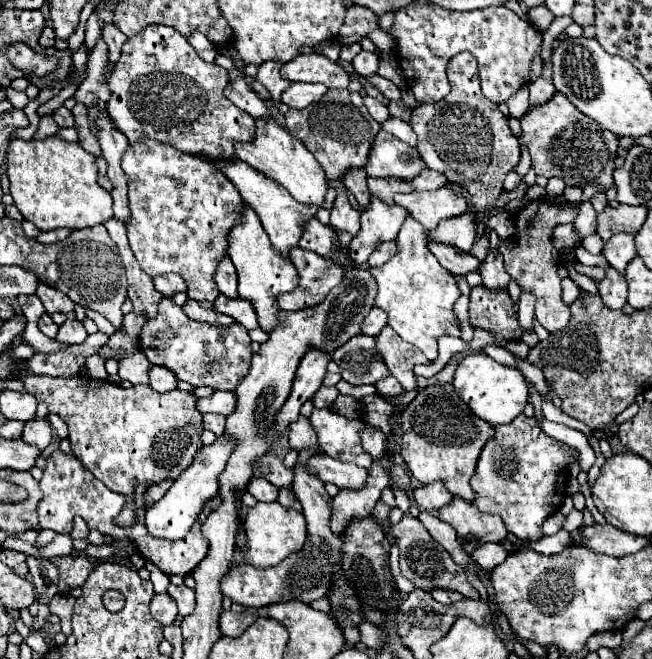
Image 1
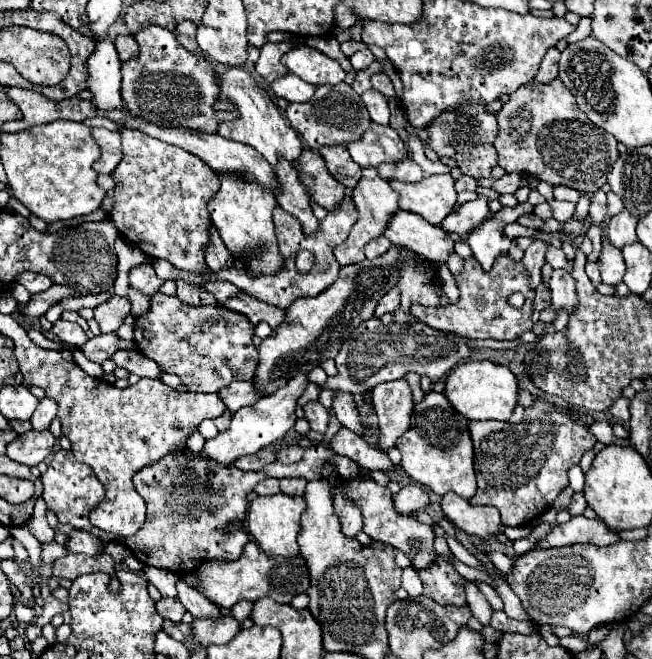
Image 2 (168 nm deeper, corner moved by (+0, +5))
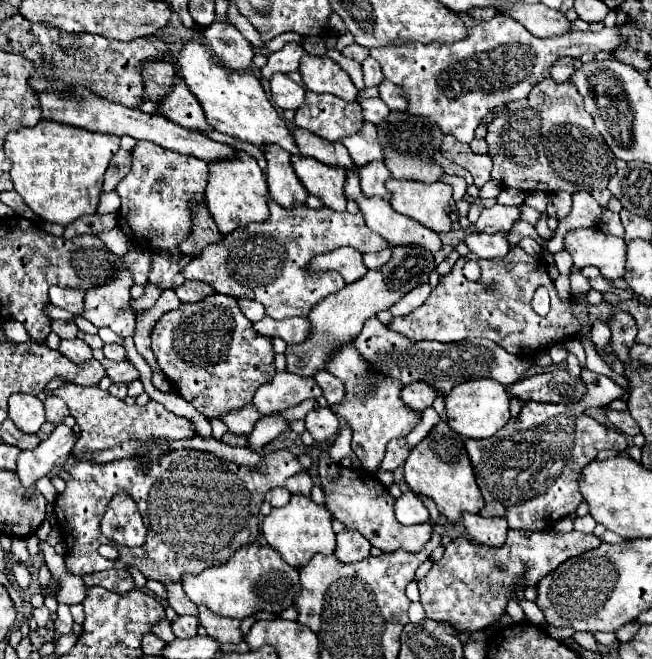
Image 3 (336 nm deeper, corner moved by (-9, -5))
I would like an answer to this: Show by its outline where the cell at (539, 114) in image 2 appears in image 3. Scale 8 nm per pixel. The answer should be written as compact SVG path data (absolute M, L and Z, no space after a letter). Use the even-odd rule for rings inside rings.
M544 78L544 82L538 82L526 98L508 102L506 108L488 124L486 142L494 164L490 174L492 180L522 192L594 192L604 190L610 176L616 174L616 156L608 150L604 138L600 138L592 116L584 110L582 98L570 80L552 82L552 78Z

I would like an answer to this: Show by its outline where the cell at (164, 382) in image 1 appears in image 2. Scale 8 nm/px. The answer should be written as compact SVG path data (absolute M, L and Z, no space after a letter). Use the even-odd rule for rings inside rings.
M119 350L113 354L117 366L127 368L129 372L137 374L139 378L161 378L161 368L139 350Z

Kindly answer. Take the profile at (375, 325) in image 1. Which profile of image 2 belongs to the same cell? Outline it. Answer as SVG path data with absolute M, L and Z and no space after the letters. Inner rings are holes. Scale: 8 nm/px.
M393 288L393 290L389 290L389 292L379 300L379 304L377 304L373 316L375 316L375 318L381 318L383 314L393 312L397 306L399 306L399 290Z

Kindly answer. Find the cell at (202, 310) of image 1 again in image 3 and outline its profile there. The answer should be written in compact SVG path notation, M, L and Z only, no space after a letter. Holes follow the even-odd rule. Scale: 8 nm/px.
M188 280L188 282L184 282L182 286L174 288L174 292L176 292L176 296L178 296L182 302L198 302L198 300L202 300L204 296L214 294L214 290L212 290L208 284L200 282L200 280Z

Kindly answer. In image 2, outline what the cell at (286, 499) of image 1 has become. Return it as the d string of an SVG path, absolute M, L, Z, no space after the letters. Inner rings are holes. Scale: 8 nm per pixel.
M283 478L279 480L281 484L281 492L287 496L303 496L305 492L305 480L303 478Z

